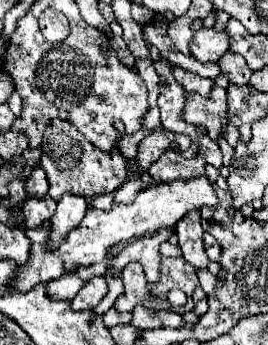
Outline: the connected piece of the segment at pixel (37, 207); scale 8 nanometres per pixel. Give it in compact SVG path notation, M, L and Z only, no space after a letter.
M51 197L45 199L27 199L25 207L21 207L21 217L25 219L25 229L35 229L43 221L49 221L55 211L55 201Z

